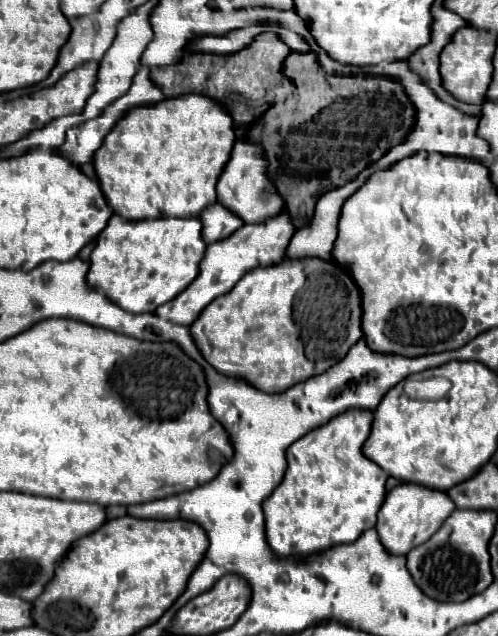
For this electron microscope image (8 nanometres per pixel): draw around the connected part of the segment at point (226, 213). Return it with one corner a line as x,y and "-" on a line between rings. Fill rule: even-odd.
219,203
209,205
199,215
199,219
201,219
203,231
205,231
205,243
209,243
209,245
229,237
231,233
235,233
243,225
243,221
239,217
235,217
229,209
225,209

